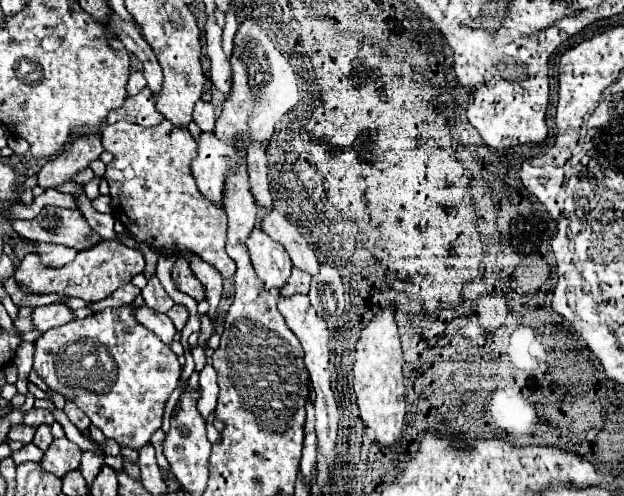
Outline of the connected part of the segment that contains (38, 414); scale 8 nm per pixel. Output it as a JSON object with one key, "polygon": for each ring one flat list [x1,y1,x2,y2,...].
{"polygon":[[32,408,32,410,26,412,26,416,24,416,24,424,30,424,30,426,54,424,54,416,52,416,50,410,36,410,36,408]]}

